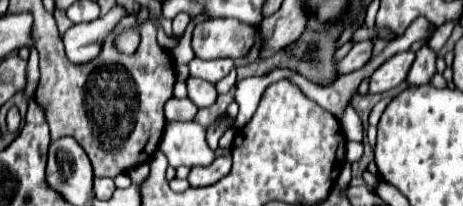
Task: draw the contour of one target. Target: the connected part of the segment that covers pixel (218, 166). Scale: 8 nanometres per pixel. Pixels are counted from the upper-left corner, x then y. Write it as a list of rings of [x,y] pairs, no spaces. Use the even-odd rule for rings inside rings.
[[[217,157],[209,167],[191,169],[187,181],[189,181],[189,187],[207,187],[223,179],[227,171],[231,171],[231,157]]]

